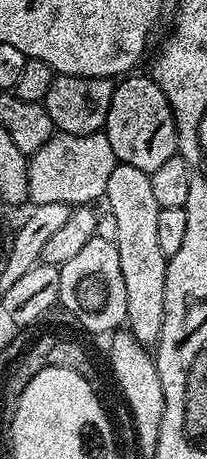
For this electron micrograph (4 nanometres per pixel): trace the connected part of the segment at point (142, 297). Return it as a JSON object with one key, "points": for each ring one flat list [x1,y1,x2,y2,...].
{"points":[[119,164,107,180,104,201,109,202,113,217,112,237,119,248,119,268,123,268,123,284,127,284,127,330,142,346,156,343,163,328,165,311,166,258,159,249,158,221,161,206,155,204,149,175,131,164]]}

